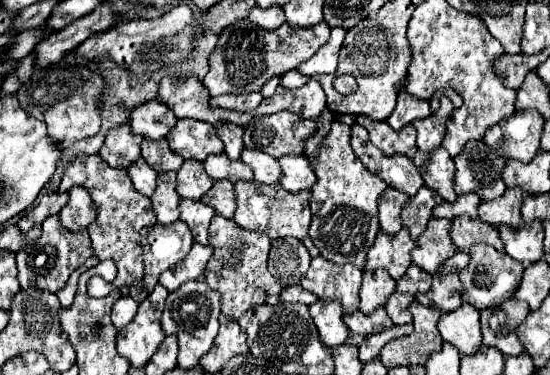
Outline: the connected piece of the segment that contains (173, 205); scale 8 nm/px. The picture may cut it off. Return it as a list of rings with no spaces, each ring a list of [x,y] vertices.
[[[165,171],[157,175],[157,189],[151,195],[151,201],[159,225],[169,225],[179,219],[181,197],[175,191],[175,171]]]

